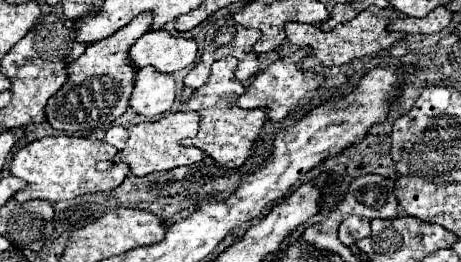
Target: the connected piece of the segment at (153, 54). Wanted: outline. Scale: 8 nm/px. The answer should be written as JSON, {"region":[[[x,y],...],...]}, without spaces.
{"region":[[[151,30],[143,34],[131,48],[129,58],[137,68],[153,66],[161,74],[173,74],[195,62],[195,40],[173,36],[165,30]]]}

